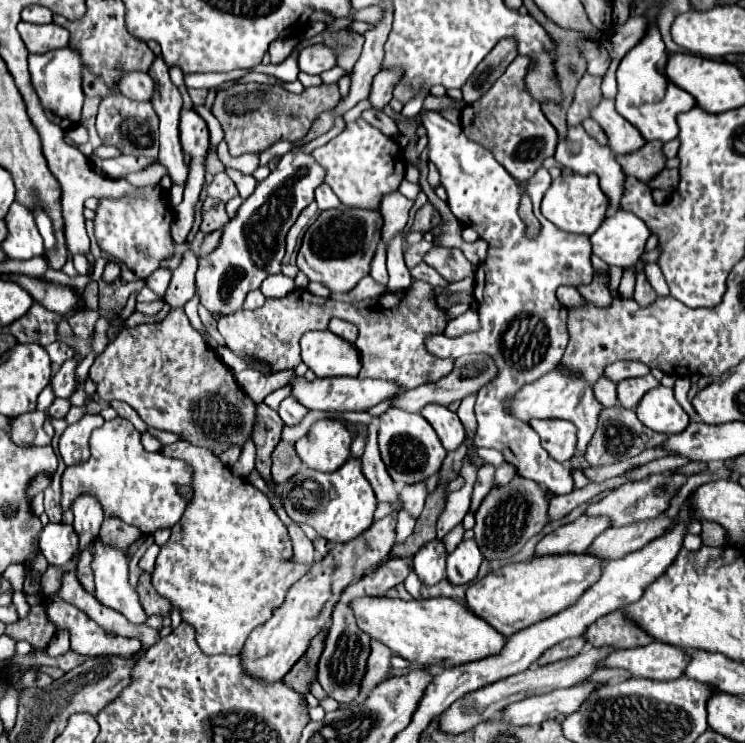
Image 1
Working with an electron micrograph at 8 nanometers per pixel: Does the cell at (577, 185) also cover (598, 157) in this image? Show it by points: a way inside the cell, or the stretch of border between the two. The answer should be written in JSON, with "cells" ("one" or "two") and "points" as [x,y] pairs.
{"cells":"two","points":[[564,167],[570,168],[573,172],[578,172],[582,175],[596,174],[600,178],[601,190],[608,198],[609,212]]}

